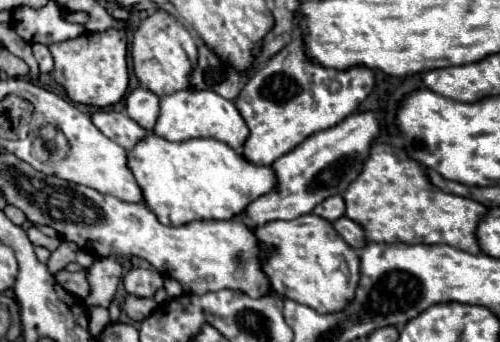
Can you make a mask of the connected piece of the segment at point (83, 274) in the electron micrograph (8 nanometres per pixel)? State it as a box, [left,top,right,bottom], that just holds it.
[56,254,94,298]

